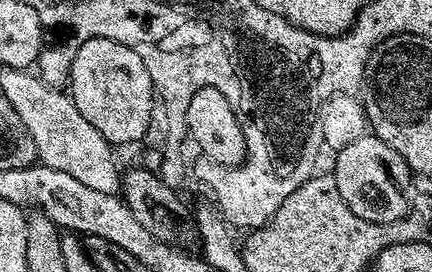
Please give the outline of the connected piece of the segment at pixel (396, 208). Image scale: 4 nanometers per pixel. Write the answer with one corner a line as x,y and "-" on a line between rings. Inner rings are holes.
367,135
348,143
348,147
337,150
332,168
332,176
336,179
336,187
344,198
344,203
360,215
360,219
368,219
377,225
394,225
402,216
411,212
411,202
407,194
402,194
398,186
398,173
386,166
386,161
398,161
396,151
388,147
380,138

